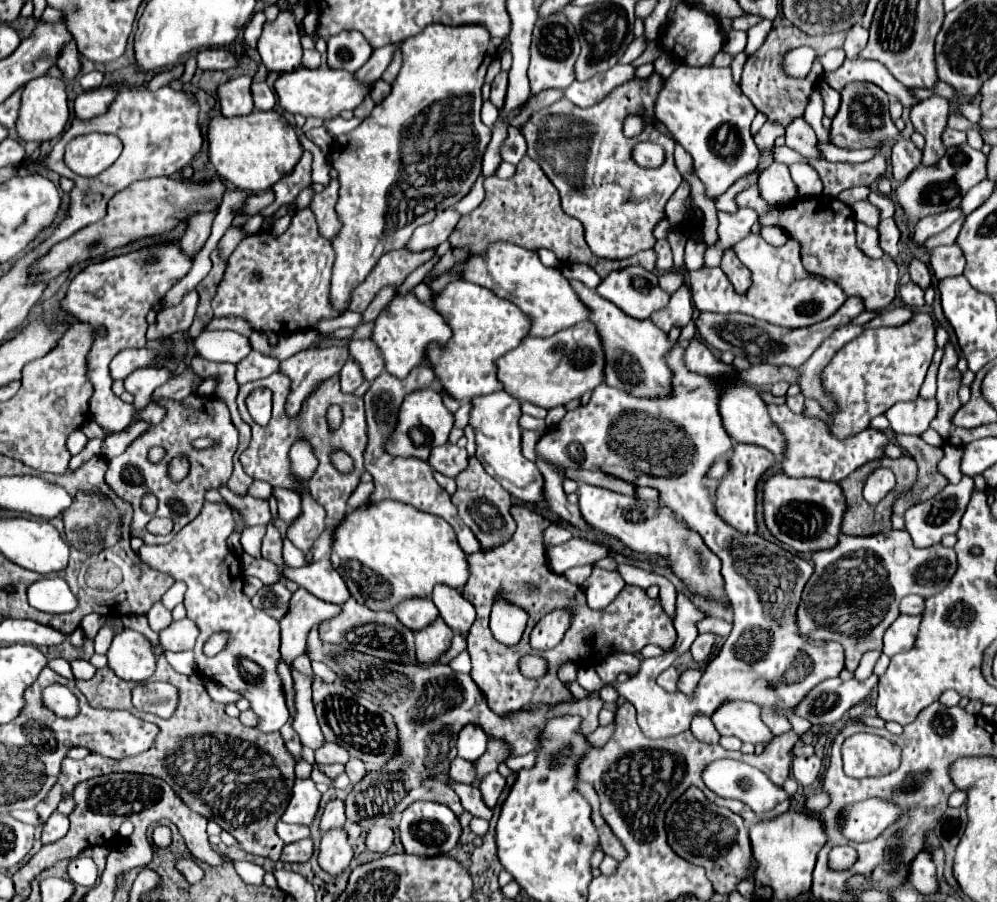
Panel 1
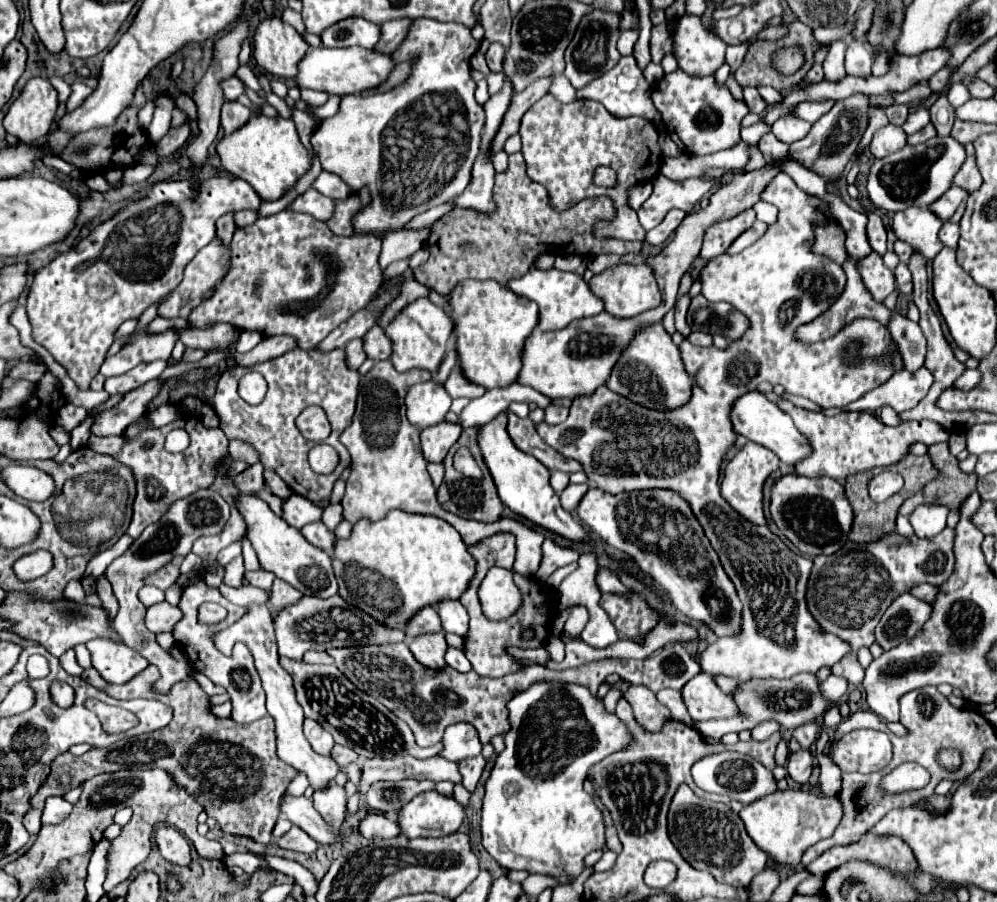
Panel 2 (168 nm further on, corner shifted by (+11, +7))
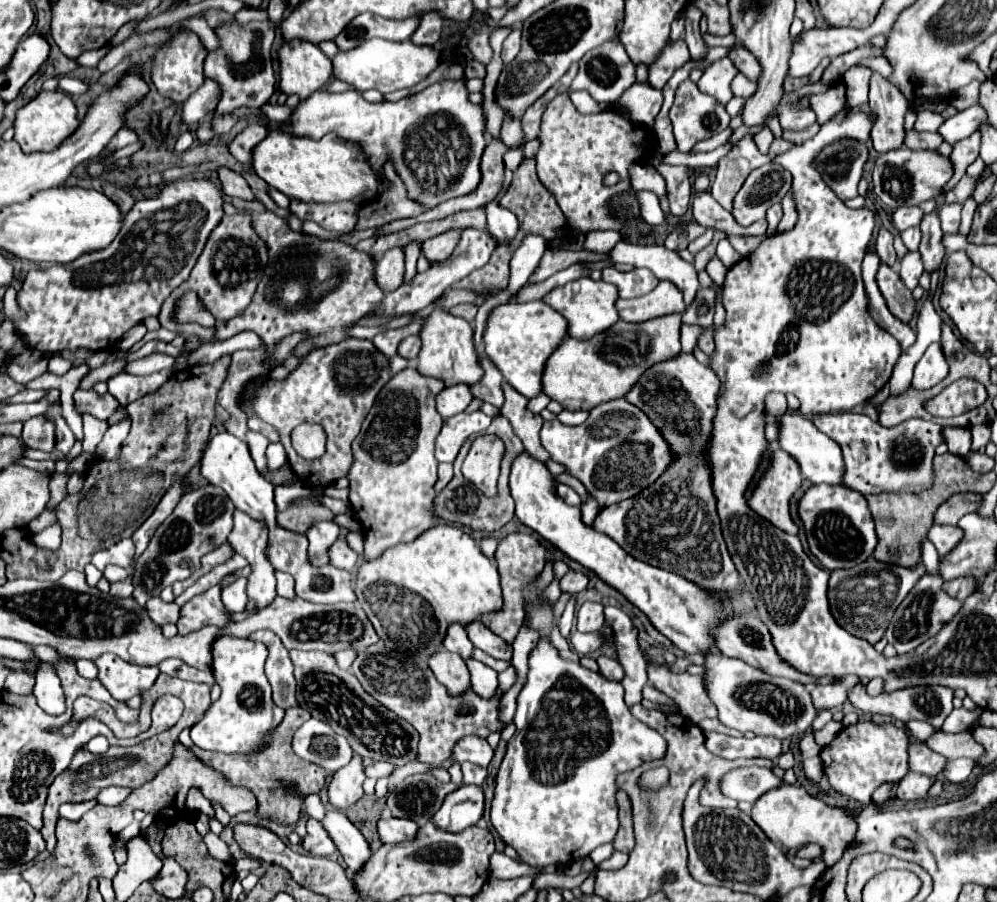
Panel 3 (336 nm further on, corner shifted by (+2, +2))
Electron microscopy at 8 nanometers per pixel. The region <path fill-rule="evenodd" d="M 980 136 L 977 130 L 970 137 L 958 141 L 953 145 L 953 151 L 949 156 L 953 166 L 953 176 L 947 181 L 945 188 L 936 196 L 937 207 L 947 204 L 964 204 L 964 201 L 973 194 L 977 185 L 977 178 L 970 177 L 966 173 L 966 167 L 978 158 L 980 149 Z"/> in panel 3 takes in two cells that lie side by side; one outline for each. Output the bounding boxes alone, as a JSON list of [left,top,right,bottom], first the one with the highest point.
[[935,130,981,207],[945,174,977,204]]

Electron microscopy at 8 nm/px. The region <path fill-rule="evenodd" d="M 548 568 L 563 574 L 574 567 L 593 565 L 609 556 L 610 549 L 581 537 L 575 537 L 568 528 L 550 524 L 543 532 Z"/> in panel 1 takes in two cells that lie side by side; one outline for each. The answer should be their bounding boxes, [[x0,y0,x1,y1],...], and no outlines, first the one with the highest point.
[[543,524,574,550],[546,536,610,574]]

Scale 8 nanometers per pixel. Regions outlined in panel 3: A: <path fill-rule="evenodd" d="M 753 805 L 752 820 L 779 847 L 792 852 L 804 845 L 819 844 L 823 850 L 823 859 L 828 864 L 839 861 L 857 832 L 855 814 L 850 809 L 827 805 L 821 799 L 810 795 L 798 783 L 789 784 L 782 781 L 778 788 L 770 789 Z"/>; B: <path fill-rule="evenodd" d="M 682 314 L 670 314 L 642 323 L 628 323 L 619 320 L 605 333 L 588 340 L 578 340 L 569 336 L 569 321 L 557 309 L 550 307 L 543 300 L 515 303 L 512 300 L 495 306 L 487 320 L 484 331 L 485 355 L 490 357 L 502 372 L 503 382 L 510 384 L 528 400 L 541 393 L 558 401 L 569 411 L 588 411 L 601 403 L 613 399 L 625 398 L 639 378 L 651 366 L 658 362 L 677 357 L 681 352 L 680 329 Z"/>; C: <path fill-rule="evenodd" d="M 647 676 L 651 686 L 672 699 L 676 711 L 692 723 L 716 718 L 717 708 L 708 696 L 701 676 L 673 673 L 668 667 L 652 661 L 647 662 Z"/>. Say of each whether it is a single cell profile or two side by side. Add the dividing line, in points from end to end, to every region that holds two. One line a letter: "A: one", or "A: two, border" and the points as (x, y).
A: one
B: two, border (568, 335), (551, 353), (545, 363), (541, 378), (543, 391)
C: one

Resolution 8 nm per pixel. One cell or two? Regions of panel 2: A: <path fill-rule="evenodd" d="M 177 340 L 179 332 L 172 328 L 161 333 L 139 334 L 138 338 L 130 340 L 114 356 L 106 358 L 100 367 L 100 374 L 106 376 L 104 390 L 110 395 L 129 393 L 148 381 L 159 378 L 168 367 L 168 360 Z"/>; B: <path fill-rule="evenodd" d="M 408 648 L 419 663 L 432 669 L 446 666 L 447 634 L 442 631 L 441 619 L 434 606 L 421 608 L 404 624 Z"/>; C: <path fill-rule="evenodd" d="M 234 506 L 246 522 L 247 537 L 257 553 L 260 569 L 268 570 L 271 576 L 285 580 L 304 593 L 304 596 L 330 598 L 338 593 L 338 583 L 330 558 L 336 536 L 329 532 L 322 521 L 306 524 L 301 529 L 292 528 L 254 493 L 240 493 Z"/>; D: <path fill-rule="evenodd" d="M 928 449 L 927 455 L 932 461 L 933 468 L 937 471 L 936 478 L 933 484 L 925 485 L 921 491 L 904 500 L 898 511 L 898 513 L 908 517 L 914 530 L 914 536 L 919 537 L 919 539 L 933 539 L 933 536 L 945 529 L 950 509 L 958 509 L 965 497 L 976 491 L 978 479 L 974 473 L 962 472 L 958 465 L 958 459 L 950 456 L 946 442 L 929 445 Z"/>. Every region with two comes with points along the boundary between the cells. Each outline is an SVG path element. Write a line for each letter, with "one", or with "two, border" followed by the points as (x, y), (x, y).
A: two, border (167, 361), (160, 358), (139, 363), (123, 373), (106, 377)
B: two, border (441, 631), (416, 635), (407, 640)
C: two, border (300, 529), (300, 533), (308, 541), (329, 553)
D: two, border (950, 508), (938, 502), (921, 503), (908, 517)

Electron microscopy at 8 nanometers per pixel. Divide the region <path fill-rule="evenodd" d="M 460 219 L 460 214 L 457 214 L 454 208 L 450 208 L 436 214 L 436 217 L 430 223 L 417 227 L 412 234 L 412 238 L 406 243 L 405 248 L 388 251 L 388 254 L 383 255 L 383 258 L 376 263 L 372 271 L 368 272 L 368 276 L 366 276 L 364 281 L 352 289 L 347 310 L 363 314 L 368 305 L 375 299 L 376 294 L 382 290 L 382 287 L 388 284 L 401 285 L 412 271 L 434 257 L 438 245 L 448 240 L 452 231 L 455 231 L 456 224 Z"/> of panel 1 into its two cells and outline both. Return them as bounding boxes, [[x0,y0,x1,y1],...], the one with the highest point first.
[[405,208,460,253],[347,248,435,314]]

